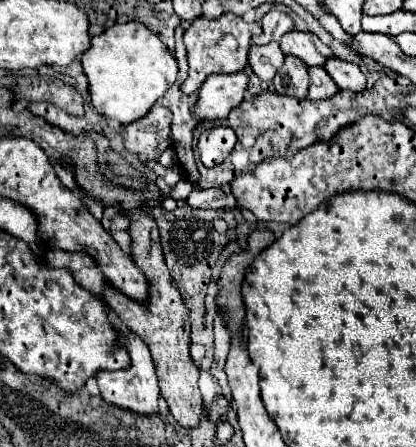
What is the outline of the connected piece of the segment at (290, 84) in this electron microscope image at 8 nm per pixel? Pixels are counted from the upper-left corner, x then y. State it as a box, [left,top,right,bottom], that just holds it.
[273,55,309,99]

